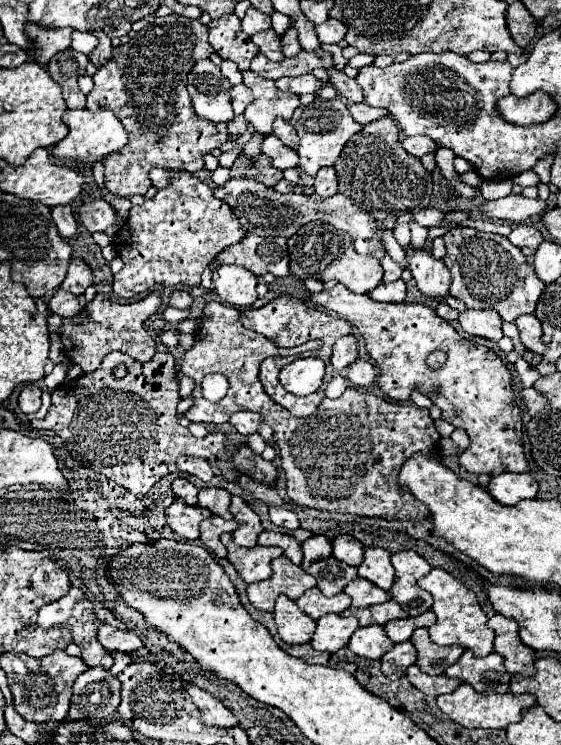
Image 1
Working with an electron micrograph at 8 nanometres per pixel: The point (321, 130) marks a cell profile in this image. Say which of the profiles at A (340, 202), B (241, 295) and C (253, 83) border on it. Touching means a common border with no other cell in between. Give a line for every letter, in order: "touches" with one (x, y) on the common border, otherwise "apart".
A: apart
B: apart
C: touches (293, 111)

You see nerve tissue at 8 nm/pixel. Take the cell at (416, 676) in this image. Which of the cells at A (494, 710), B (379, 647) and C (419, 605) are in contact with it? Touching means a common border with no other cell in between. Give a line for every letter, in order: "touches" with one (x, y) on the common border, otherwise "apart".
A: touches (450, 692)
B: apart
C: apart

